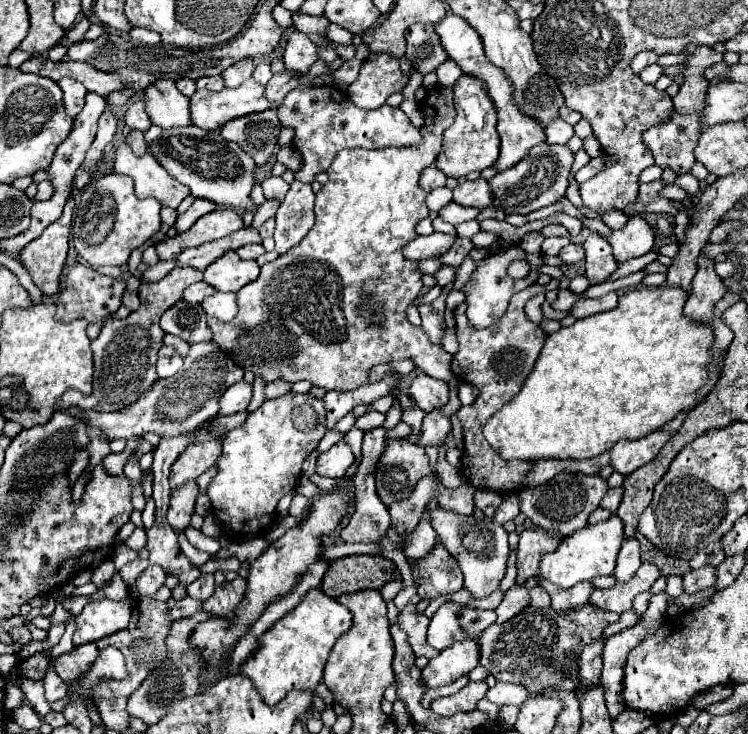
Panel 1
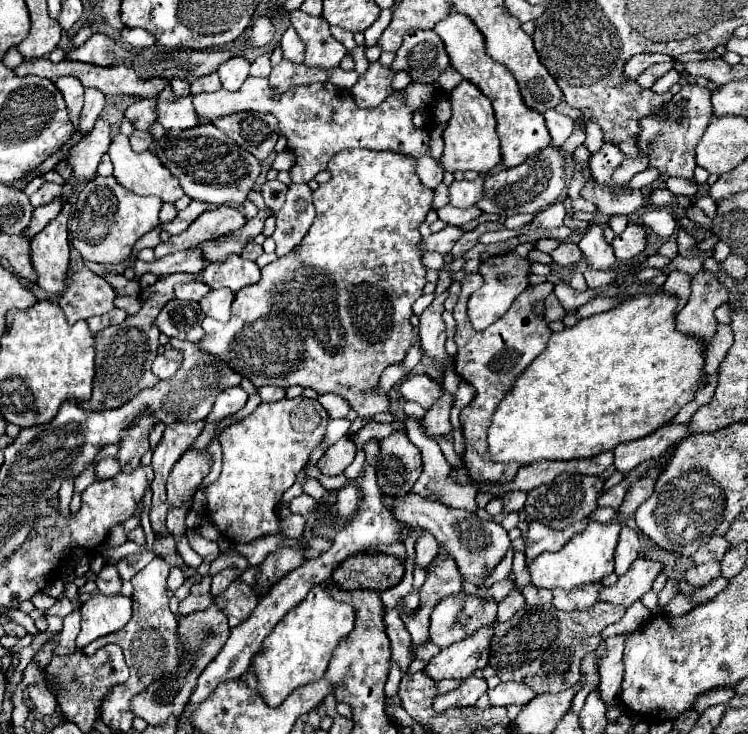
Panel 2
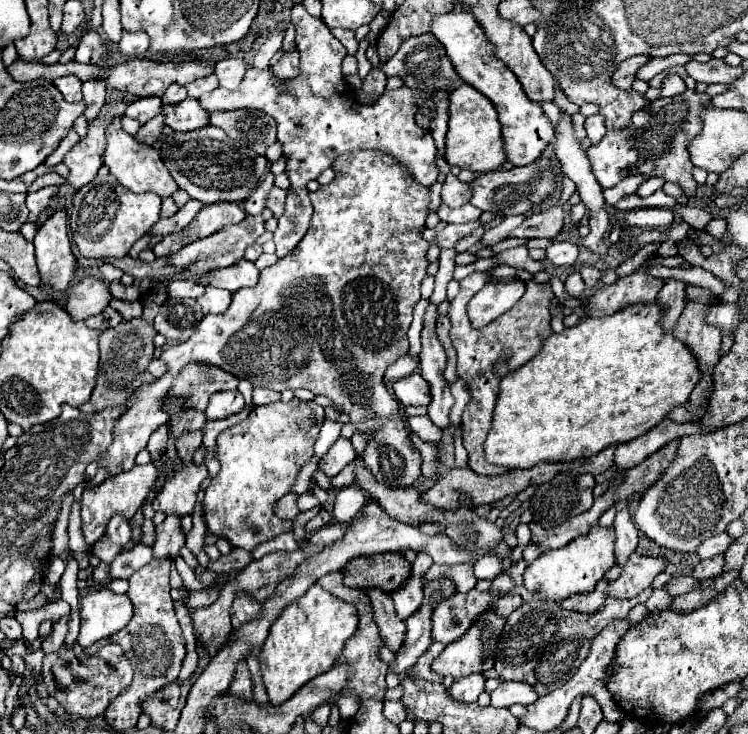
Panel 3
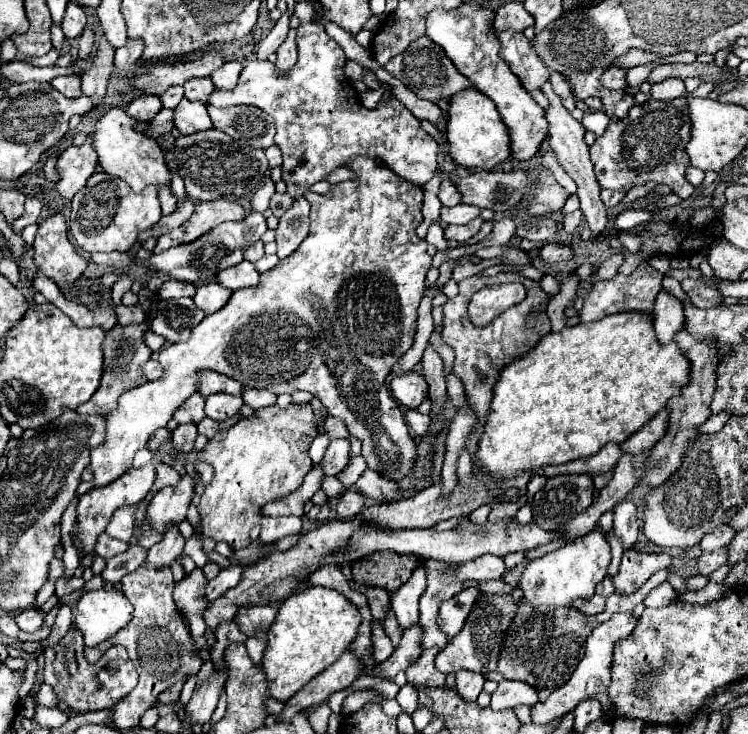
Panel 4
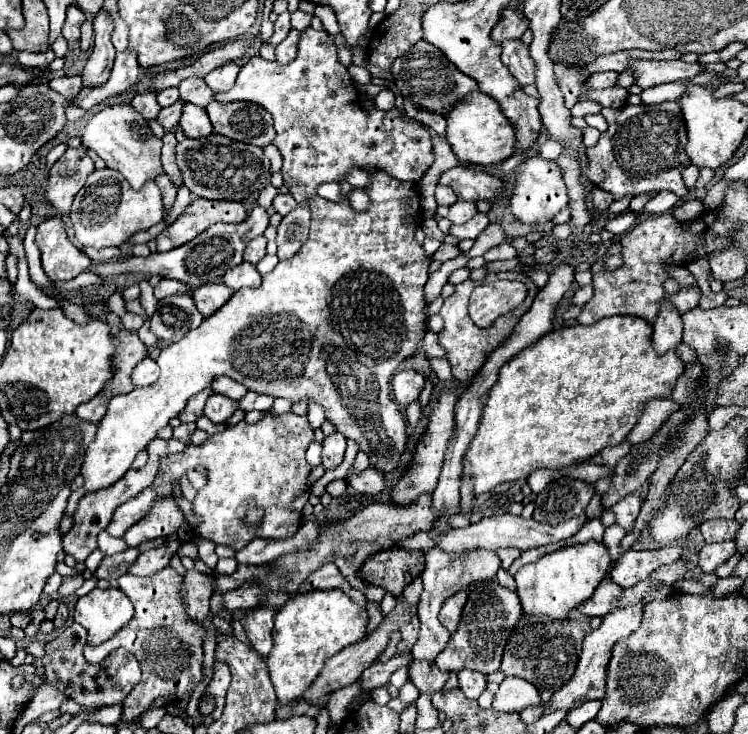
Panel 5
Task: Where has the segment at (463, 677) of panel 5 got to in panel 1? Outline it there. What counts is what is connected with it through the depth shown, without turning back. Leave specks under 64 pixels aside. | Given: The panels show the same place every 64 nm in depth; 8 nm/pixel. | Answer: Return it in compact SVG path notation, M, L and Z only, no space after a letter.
M470 680L460 692L446 696L446 698L436 698L432 700L430 708L436 714L456 714L456 712L470 712L476 708L476 702L486 696L488 684L484 680L474 682Z

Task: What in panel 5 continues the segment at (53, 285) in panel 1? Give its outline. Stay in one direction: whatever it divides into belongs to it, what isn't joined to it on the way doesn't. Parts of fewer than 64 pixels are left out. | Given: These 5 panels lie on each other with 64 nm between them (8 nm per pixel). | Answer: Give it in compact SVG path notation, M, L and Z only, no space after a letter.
M50 218L38 226L36 244L42 252L42 268L50 280L70 280L86 272L90 258L70 240L60 218Z

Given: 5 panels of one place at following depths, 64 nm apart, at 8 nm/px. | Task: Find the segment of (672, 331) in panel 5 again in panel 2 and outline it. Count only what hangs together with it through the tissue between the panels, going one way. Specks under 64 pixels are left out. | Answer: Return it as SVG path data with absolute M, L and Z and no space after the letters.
M670 272L668 274L668 280L664 282L662 290L670 296L674 296L678 300L678 306L676 306L676 312L680 312L684 308L684 304L688 302L688 296L690 296L690 274L684 274L684 272Z

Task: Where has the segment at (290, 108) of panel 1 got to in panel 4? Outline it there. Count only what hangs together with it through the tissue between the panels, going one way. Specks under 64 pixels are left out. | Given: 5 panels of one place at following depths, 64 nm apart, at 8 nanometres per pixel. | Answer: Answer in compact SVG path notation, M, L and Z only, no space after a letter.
M308 1L299 2L294 15L301 22L296 66L288 72L278 72L272 62L254 58L244 66L238 86L232 92L214 90L208 104L216 108L252 104L274 118L278 130L276 144L284 156L282 180L292 198L304 196L312 184L326 180L336 168L346 166L358 156L374 158L394 170L400 178L418 186L430 180L438 156L438 144L432 136L422 130L420 122L396 98L380 102L374 110L364 108L358 102L352 82L344 76L346 54L326 34L324 26L312 22L316 15L314 7Z

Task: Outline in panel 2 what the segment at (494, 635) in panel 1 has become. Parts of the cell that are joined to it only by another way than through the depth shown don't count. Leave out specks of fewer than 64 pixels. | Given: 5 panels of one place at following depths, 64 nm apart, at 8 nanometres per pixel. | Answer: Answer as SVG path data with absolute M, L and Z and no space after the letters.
M597 602L594 610L586 610L586 612L562 612L562 610L556 610L552 604L544 604L544 606L528 606L526 604L510 620L496 626L490 666L496 670L496 674L502 682L508 682L508 680L524 682L536 694L562 692L580 678L582 660L586 654L590 654L594 650L594 646L598 646L600 632L608 624L618 622L624 616L624 612L626 612L626 608L622 604L610 604L610 602Z

